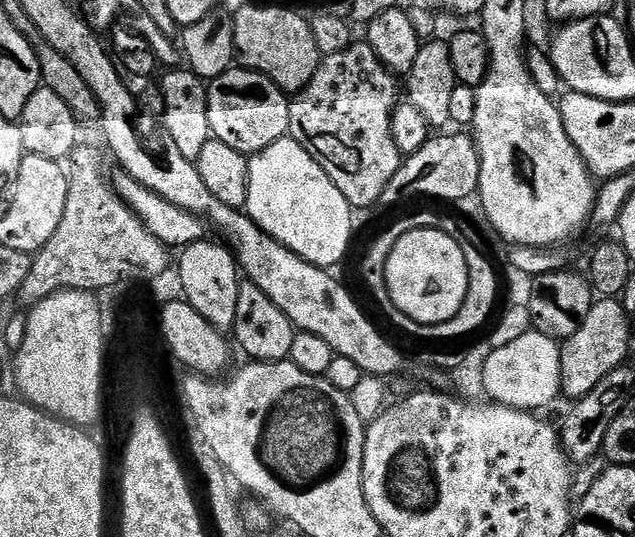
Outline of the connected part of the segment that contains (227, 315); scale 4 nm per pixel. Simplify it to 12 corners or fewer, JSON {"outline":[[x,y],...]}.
{"outline":[[228,246],[180,252],[184,298],[216,331],[235,325],[242,280]]}

